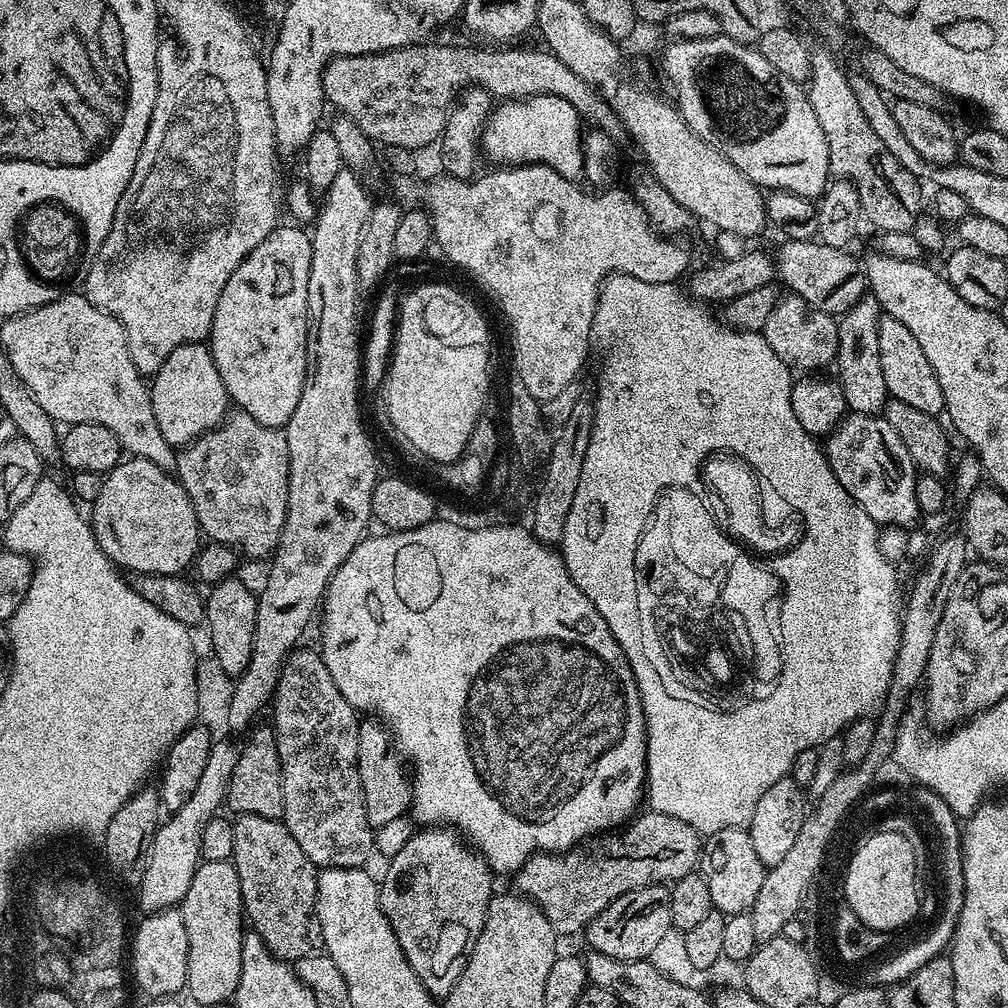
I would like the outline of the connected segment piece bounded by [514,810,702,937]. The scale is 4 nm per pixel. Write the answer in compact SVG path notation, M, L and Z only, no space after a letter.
M651 810L645 813L645 816L637 815L631 823L619 830L589 836L588 839L573 844L565 852L537 852L514 874L515 891L528 900L533 900L542 914L546 914L546 922L550 922L553 930L564 937L572 936L575 932L576 935L583 933L587 924L602 910L606 910L606 906L610 906L614 898L622 898L622 894L651 884L667 885L681 880L683 876L693 875L700 858L701 833L696 832L694 826L682 822L682 818Z

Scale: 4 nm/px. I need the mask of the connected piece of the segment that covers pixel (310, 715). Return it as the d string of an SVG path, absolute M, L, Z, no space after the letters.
M295 649L288 656L284 663L283 670L280 671L278 684L275 688L275 694L270 704L270 713L272 712L272 729L276 734L276 745L278 746L280 769L283 774L283 814L281 819L284 825L290 830L290 834L297 839L298 846L305 851L306 856L310 858L313 865L319 869L326 868L361 868L367 865L370 856L375 853L374 829L366 818L365 798L362 794L361 775L358 774L358 734L360 733L360 716L355 708L350 706L342 692L338 690L334 678L330 675L330 670L326 669L323 655L319 651Z

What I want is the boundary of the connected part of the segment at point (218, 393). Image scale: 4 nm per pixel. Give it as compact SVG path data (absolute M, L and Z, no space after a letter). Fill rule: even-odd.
M204 342L178 346L178 350L174 350L151 377L150 391L158 430L162 430L162 438L173 446L192 443L219 426L230 411L222 374L218 374L218 366L214 366L211 347Z

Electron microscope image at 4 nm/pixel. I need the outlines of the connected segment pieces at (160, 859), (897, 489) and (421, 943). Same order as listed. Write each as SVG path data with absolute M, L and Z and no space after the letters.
M217 739L212 745L210 759L207 760L206 767L200 775L194 794L190 794L182 810L171 813L157 828L154 842L150 846L150 858L146 862L146 870L138 885L138 908L141 913L151 914L175 908L184 899L186 890L190 890L190 882L194 882L196 868L202 863L203 831L207 823L217 815L216 808L225 807L230 778L234 774L234 766L238 766L240 750L239 743Z
M867 412L845 415L828 433L823 450L830 470L834 470L834 478L842 482L846 494L870 514L876 525L908 530L922 516L916 501L916 463L910 458L906 446L902 446L902 438L898 438L894 426L890 426L883 415Z
M424 826L416 830L405 846L402 847L402 850L399 850L398 854L387 861L386 866L388 869L384 872L384 881L381 879L378 884L380 909L386 914L390 926L398 938L398 946L402 946L402 954L406 954L406 962L410 962L410 970L414 970L414 974L418 976L422 986L426 986L426 990L433 998L446 997L456 984L456 979L462 974L462 970L468 965L468 955L474 950L474 942L478 942L478 934L482 934L482 926L486 922L486 910L494 895L494 889L492 889L494 873L488 867L487 860L475 848L465 843L461 833L448 826Z

